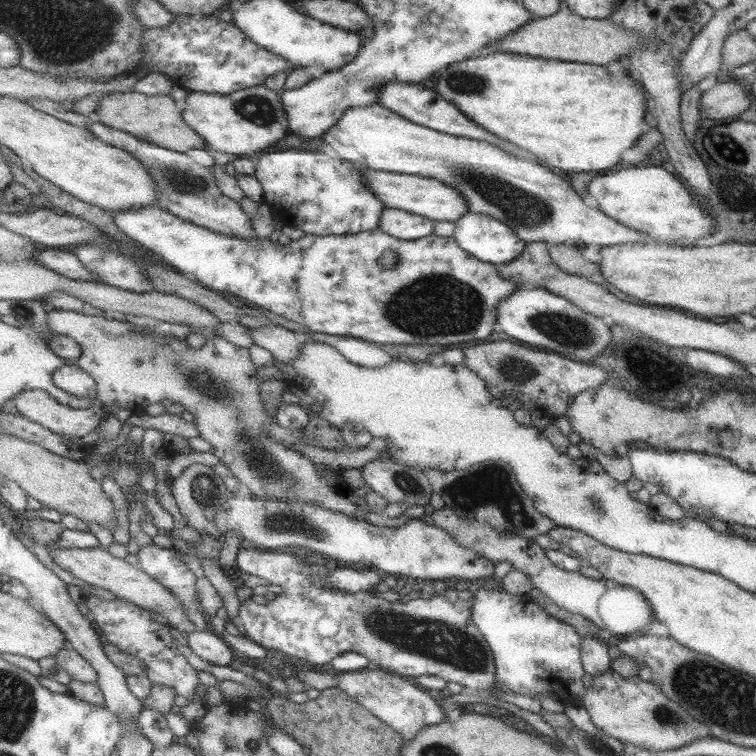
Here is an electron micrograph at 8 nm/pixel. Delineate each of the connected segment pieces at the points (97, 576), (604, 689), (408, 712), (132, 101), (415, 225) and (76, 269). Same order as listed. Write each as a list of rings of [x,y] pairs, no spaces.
[[[50,543],[46,547],[49,552],[54,554],[56,562],[62,568],[70,570],[78,579],[89,583],[89,585],[111,591],[118,598],[126,599],[165,615],[169,619],[169,624],[180,631],[193,633],[198,630],[198,626],[188,618],[187,608],[180,603],[180,597],[176,597],[176,594],[172,593],[168,586],[160,583],[154,576],[150,576],[140,565],[130,564],[128,560],[117,558],[114,554],[110,554],[107,548],[101,546],[92,549],[66,548],[59,547],[56,543]]]
[[[613,669],[597,674],[592,686],[586,689],[581,704],[591,716],[591,721],[606,735],[643,749],[667,751],[696,741],[696,738],[710,736],[708,726],[692,720],[690,714],[670,700],[657,684],[638,675],[622,677]]]
[[[381,667],[353,670],[338,673],[338,687],[350,697],[359,700],[364,706],[384,719],[394,730],[400,732],[403,740],[409,742],[416,738],[421,728],[446,720],[440,703],[418,684],[411,684],[399,674]]]
[[[142,92],[110,93],[102,97],[98,104],[98,117],[104,124],[112,128],[124,129],[154,144],[176,149],[178,152],[188,152],[193,148],[210,148],[207,140],[185,119],[185,111],[178,108],[176,100],[167,95],[150,95]]]
[[[387,208],[381,229],[400,240],[416,240],[434,234],[435,220],[399,208]]]
[[[52,248],[40,252],[39,263],[74,280],[95,280],[94,273],[90,272],[80,257],[65,249]]]

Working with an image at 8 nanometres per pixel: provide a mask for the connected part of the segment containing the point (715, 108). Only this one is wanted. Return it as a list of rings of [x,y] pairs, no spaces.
[[[728,82],[717,83],[704,91],[700,98],[700,115],[718,120],[720,118],[738,117],[751,102],[742,86]]]

